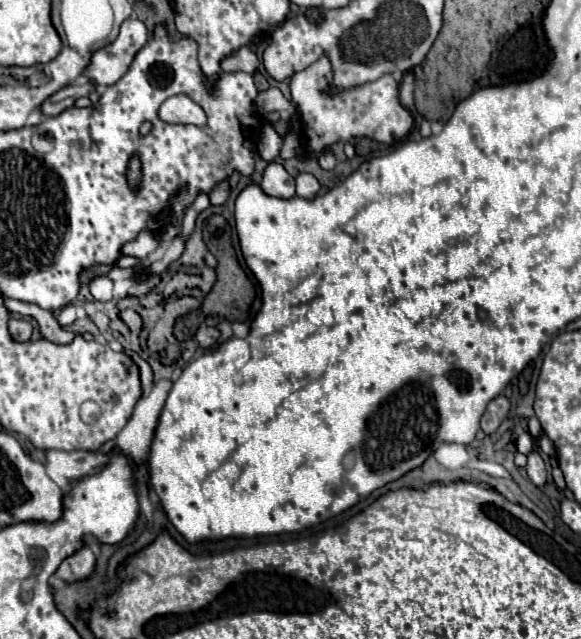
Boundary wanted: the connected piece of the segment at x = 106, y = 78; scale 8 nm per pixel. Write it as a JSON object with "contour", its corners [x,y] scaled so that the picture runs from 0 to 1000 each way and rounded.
{"contour":[[[217,30],[200,64],[162,83],[148,117],[172,136],[200,130],[224,105],[231,86],[258,64],[258,52],[241,30]]]}

